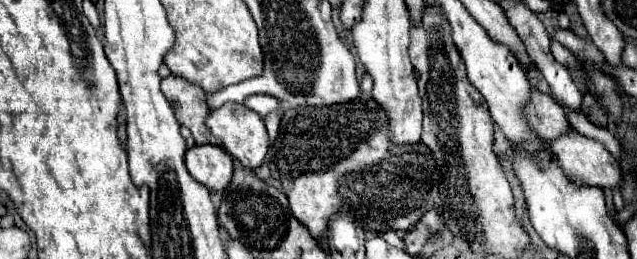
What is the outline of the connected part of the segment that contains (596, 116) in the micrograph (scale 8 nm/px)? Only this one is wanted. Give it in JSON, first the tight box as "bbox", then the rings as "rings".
{"bbox":[582,95,606,127],"rings":[[[584,95],[582,99],[582,109],[584,109],[584,115],[588,117],[590,123],[594,123],[596,127],[606,127],[606,115],[602,115],[602,109],[598,107],[598,103],[588,95]]]}

